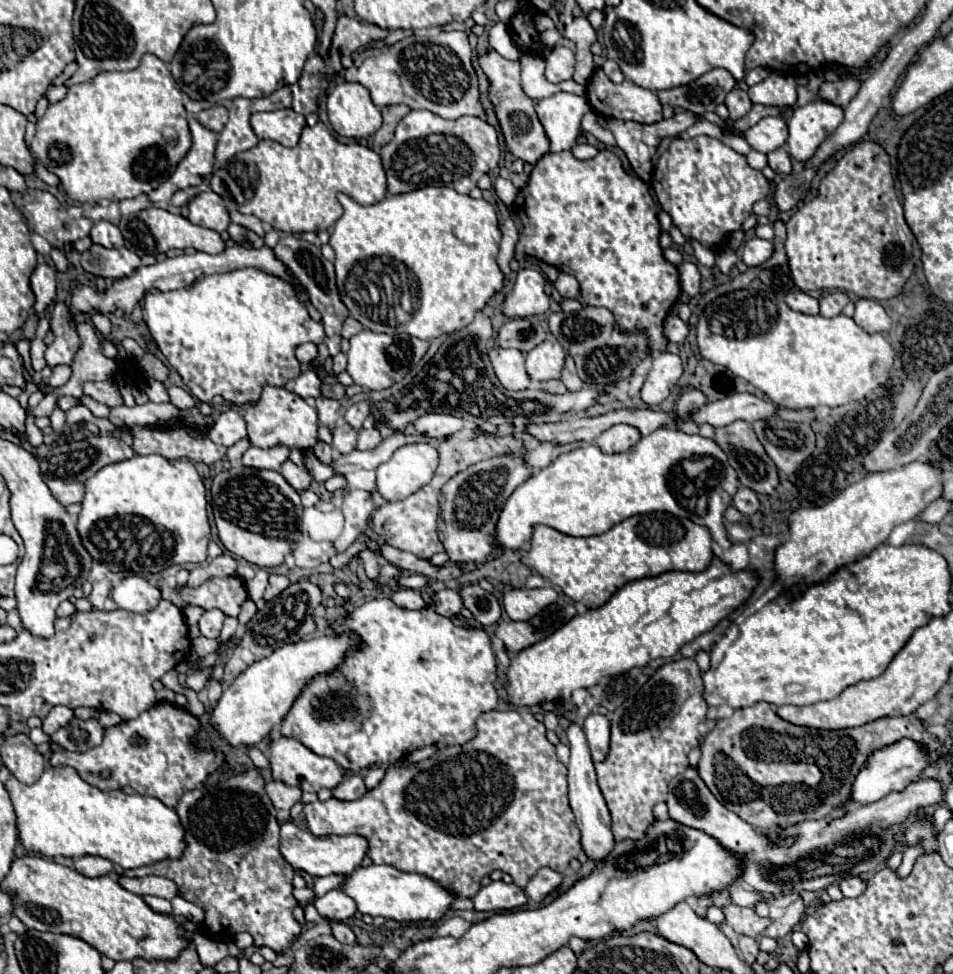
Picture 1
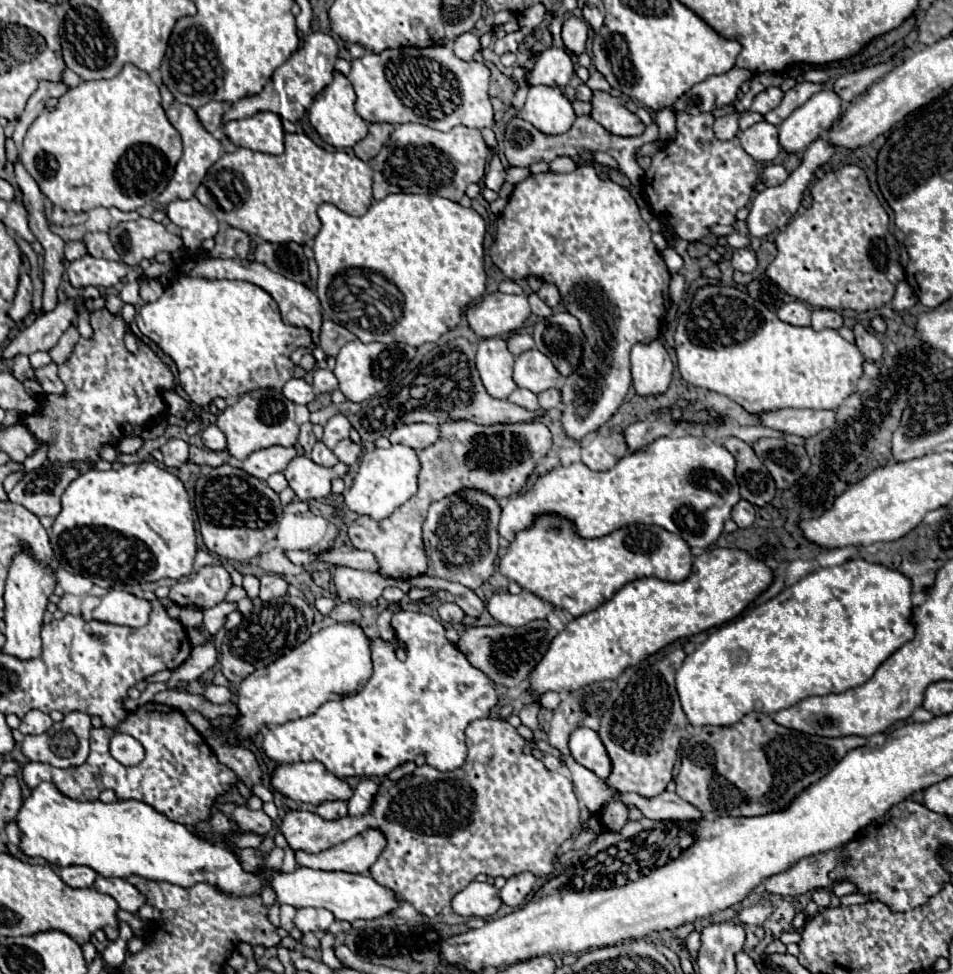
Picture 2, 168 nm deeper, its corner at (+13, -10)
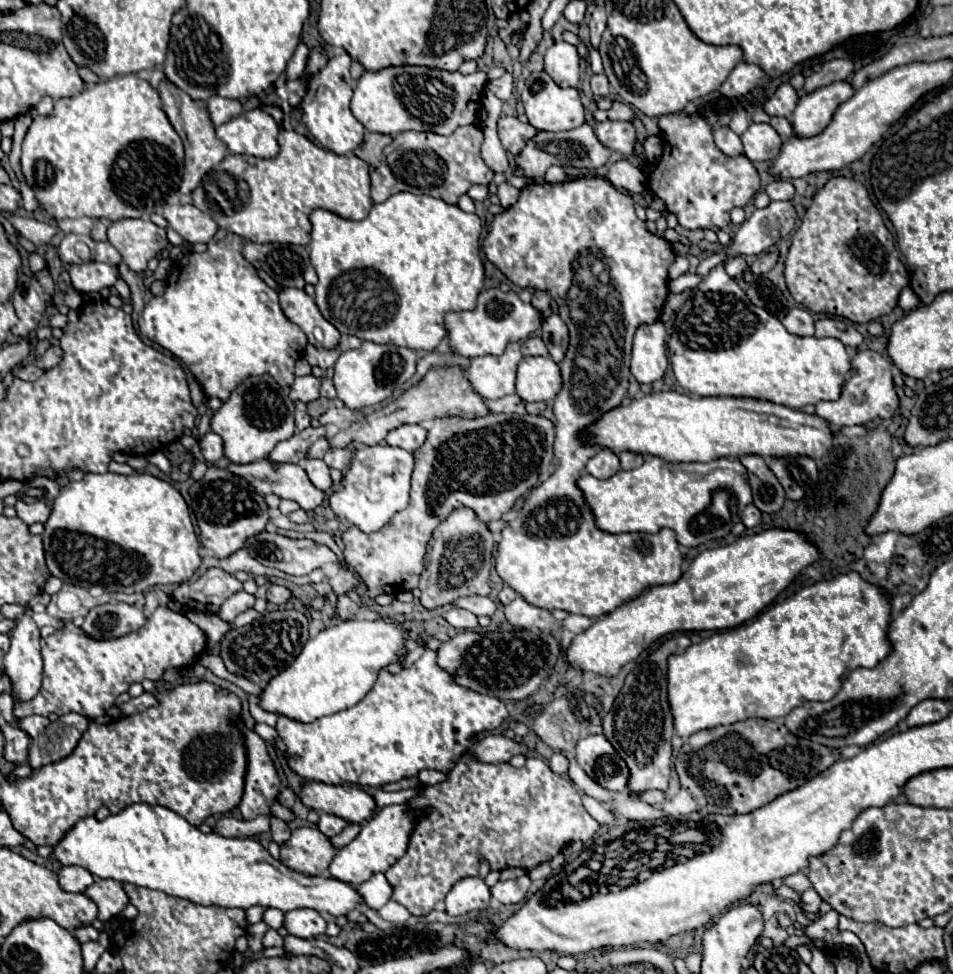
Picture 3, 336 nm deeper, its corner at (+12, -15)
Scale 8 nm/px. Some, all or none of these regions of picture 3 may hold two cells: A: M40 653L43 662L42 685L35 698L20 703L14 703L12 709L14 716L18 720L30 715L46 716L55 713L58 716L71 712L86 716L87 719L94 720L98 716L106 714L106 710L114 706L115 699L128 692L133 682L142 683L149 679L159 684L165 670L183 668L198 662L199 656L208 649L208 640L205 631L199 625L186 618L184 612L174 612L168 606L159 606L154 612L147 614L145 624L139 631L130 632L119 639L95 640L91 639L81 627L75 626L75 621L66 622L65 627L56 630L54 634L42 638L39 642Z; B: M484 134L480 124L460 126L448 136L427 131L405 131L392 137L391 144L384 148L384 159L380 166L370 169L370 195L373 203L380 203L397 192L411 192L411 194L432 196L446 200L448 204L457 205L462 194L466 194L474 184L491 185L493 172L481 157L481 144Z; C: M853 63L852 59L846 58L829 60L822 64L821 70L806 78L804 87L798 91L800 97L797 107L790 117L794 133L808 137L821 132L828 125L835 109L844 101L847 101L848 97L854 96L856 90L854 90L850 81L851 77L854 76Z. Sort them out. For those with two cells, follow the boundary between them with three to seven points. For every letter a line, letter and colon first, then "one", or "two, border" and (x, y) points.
A: one
B: one
C: two, border (849, 80), (837, 79), (800, 95)

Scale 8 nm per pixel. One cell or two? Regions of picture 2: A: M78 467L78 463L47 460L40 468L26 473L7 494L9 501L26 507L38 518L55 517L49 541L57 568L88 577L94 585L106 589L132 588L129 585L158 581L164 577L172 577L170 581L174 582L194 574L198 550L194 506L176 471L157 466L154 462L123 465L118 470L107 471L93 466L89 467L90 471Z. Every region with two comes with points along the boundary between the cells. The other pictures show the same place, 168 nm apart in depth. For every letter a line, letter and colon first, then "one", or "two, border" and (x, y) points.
A: two, border (84, 469), (63, 491), (60, 498), (61, 509), (55, 518)

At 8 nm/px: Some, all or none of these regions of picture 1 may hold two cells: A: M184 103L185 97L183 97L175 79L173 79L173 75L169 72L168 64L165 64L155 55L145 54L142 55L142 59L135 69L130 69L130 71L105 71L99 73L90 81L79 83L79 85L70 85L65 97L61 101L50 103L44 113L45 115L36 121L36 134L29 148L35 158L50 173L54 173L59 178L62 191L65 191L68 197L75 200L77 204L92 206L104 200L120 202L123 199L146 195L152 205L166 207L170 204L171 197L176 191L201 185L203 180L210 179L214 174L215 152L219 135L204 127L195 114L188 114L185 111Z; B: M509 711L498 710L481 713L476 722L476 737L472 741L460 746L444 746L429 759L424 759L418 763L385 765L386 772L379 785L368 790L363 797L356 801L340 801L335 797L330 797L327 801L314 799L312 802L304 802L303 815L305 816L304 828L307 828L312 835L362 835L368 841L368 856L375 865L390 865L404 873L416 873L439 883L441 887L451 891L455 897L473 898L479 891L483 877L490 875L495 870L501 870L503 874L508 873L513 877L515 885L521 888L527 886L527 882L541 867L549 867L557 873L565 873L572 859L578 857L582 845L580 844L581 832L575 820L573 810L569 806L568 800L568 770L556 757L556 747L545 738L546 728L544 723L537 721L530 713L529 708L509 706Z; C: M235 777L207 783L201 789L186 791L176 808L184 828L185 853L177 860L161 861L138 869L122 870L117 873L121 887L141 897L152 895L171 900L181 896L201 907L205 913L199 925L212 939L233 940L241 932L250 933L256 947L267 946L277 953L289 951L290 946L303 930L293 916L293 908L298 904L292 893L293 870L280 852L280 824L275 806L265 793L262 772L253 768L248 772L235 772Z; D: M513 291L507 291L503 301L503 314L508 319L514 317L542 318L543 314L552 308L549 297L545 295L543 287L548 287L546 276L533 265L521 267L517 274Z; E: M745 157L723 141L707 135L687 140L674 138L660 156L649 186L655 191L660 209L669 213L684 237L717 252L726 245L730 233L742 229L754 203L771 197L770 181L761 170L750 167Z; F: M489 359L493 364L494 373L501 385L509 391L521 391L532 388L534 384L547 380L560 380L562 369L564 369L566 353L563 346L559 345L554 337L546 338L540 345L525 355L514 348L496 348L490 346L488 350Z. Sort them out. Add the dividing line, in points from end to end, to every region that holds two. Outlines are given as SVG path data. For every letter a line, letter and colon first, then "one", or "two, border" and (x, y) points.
A: two, border (188, 114), (186, 121), (191, 135), (188, 151), (175, 170), (146, 195)
B: one
C: two, border (120, 871), (127, 876), (140, 877), (147, 874), (165, 876), (178, 888), (179, 895)
D: one
E: one
F: two, border (525, 355), (526, 374), (533, 384)

